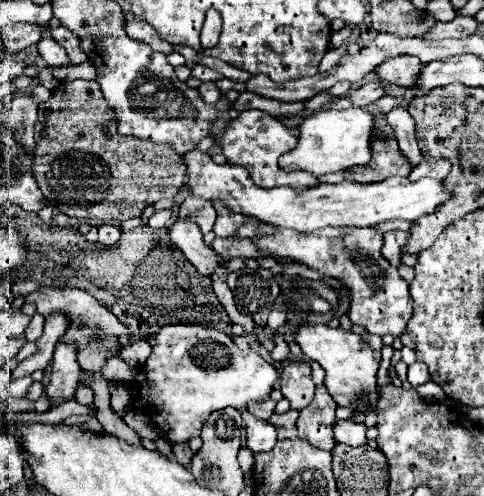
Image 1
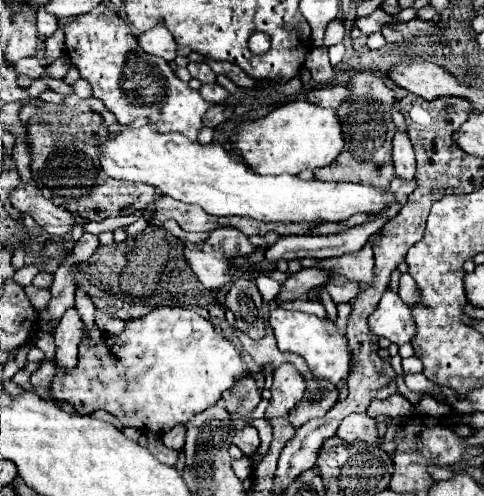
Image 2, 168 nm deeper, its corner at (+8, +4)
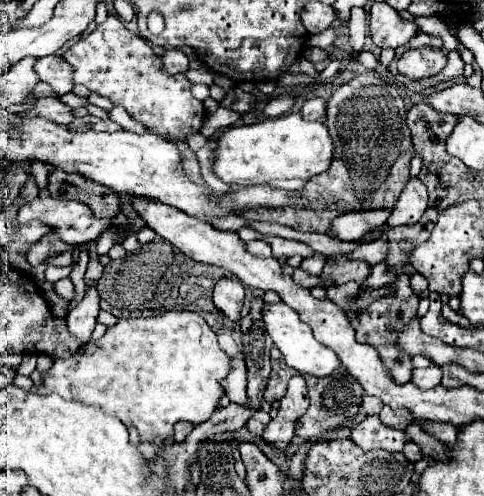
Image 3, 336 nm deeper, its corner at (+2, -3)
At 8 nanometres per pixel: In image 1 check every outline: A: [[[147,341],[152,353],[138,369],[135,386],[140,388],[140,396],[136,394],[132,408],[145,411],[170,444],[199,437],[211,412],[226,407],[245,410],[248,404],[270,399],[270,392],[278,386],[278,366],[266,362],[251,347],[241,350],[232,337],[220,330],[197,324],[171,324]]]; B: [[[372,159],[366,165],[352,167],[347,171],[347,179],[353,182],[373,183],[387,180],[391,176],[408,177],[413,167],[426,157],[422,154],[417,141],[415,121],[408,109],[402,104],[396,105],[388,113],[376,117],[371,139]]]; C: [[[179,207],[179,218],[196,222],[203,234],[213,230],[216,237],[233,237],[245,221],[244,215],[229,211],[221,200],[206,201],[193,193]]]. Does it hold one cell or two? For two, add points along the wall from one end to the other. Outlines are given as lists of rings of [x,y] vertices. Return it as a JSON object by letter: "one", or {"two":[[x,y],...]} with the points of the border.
{"A":"one","B":{"two":[[383,115],[382,118],[392,129],[399,150],[413,166]]},"C":{"two":[[212,201],[211,203],[216,213],[213,229]]}}

